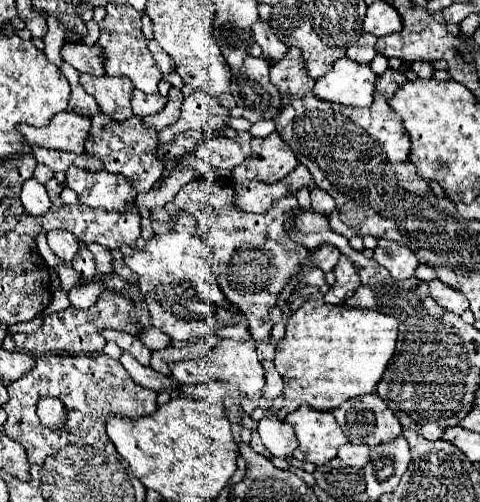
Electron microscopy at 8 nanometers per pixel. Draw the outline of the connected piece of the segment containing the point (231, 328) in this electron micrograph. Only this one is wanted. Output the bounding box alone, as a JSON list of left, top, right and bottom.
[124,213,248,341]

